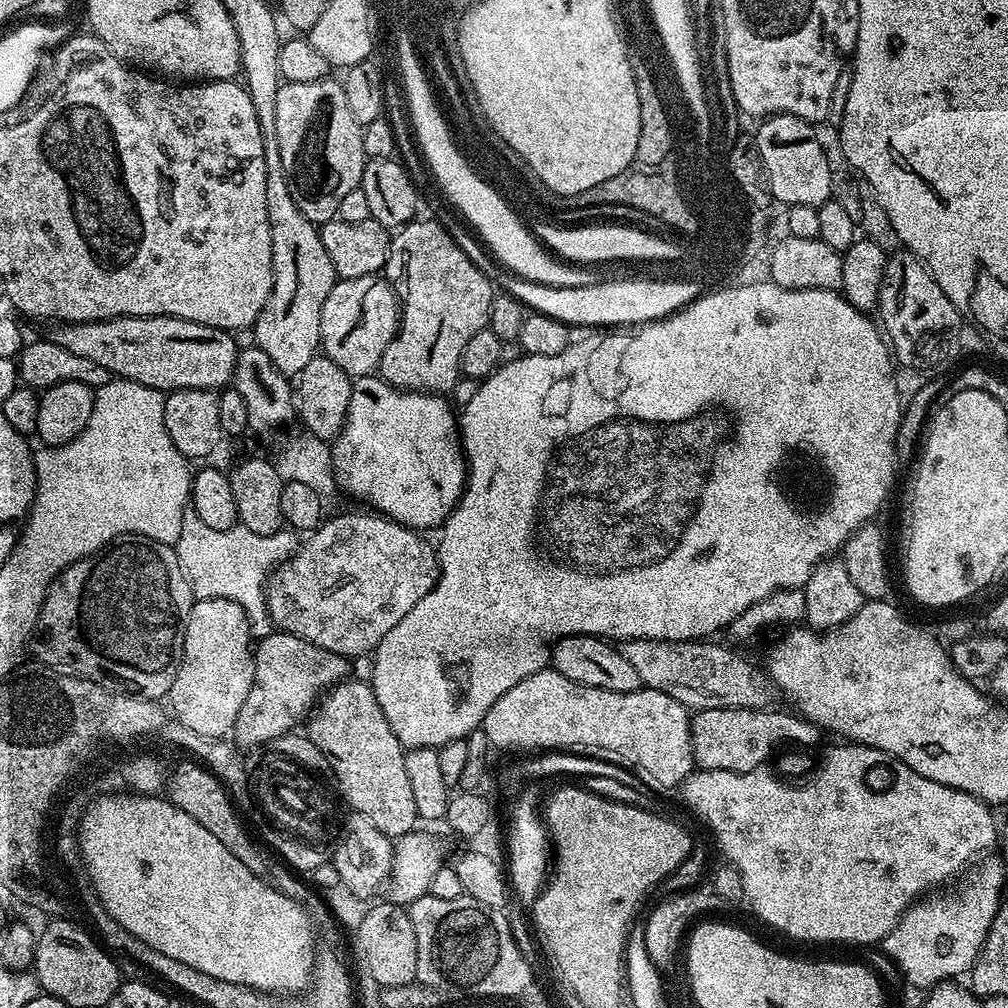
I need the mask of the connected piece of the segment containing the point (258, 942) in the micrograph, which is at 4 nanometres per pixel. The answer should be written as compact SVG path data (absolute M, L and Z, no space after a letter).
M97 795L92 801L94 802L87 805L88 813L82 817L82 824L78 828L78 848L80 844L80 852L84 855L84 864L88 867L88 876L92 879L93 886L96 887L94 892L100 899L100 905L110 914L112 920L118 922L118 926L134 934L134 938L141 940L145 949L166 954L166 958L174 958L178 962L186 962L186 966L202 970L202 974L209 980L239 984L241 989L269 994L300 994L309 987L314 975L314 931L303 906L280 892L263 875L249 870L241 860L234 858L234 854L230 854L230 850L226 850L226 846L222 846L222 842L218 842L218 838L214 838L214 834L210 834L210 830L206 830L206 826L194 822L190 814L186 814L175 802L163 795Z

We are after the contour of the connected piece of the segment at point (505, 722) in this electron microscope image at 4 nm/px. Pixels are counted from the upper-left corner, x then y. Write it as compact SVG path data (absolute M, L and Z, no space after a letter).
M545 670L530 674L530 678L522 678L518 686L510 686L510 690L506 690L506 694L502 694L502 698L490 706L482 725L482 733L493 749L505 748L511 754L539 754L545 750L555 750L588 756L632 772L645 789L668 792L671 788L679 789L694 771L691 725L689 709L674 702L670 694L662 694L643 686L633 692L602 690L570 682L570 678L554 670Z

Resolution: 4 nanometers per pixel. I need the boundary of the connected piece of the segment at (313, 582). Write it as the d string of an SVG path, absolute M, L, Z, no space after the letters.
M344 512L341 516L325 519L315 532L307 537L308 540L299 545L292 557L285 560L271 576L268 577L266 585L266 599L268 602L268 617L272 619L273 625L279 631L289 632L298 638L302 638L306 642L310 642L314 646L318 646L322 650L330 650L334 654L345 658L353 658L352 656L364 656L376 651L376 647L382 642L382 638L386 638L386 633L393 626L398 626L398 622L402 618L406 618L406 614L410 614L410 610L414 610L414 606L418 606L418 602L422 598L426 598L426 594L436 584L436 580L440 576L440 557L437 556L435 547L430 543L427 544L423 540L421 533L414 528L407 528L404 524L398 524L395 520L389 520L383 514L371 514L367 516L364 512Z

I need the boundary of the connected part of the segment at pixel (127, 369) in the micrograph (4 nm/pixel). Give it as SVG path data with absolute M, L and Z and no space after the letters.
M115 316L112 320L95 320L81 324L52 322L47 325L46 338L70 354L90 358L90 362L102 366L113 377L133 380L142 386L157 388L162 393L177 392L179 388L210 388L220 390L233 379L238 349L233 333L223 328L211 328L183 320L177 316Z

